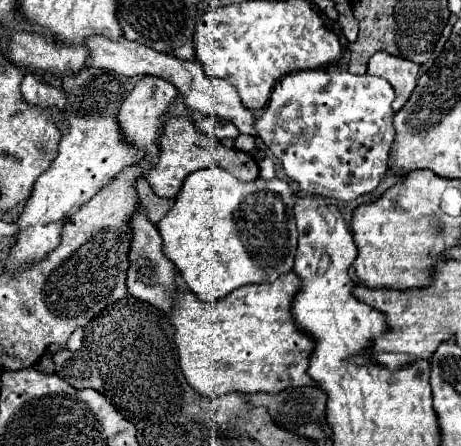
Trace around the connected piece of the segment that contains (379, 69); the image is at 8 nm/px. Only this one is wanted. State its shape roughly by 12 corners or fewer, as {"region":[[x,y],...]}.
{"region":[[374,54],[368,74],[392,84],[394,112],[406,104],[416,88],[418,64]]}

